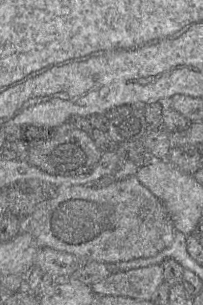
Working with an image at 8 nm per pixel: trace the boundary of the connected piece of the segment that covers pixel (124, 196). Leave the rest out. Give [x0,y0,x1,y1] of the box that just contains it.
[24,175,176,264]

